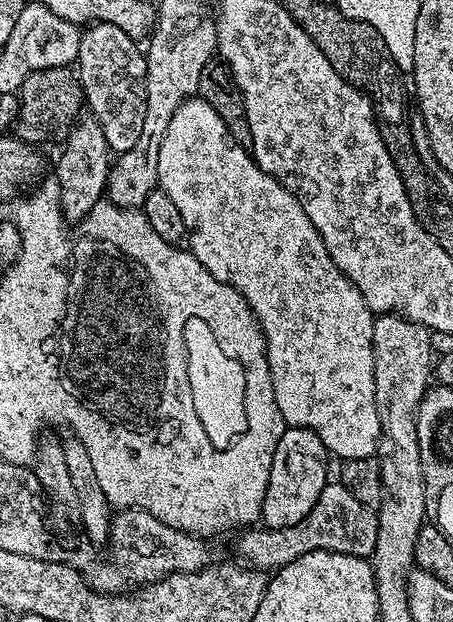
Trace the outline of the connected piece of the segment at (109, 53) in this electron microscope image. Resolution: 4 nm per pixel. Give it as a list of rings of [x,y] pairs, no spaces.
[[[103,21],[81,30],[76,76],[89,112],[100,123],[111,154],[132,151],[146,118],[146,55],[133,36]]]

